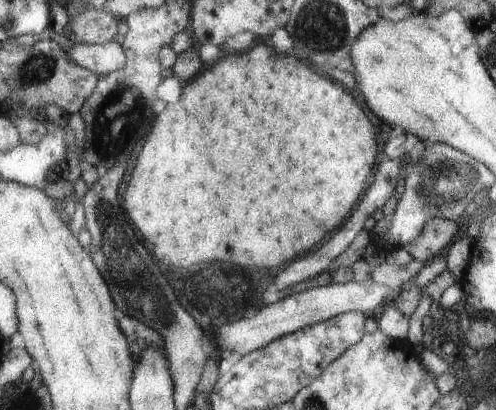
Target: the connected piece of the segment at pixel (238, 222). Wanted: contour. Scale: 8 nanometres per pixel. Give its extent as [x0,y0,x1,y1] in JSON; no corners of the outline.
[124,42,378,268]

